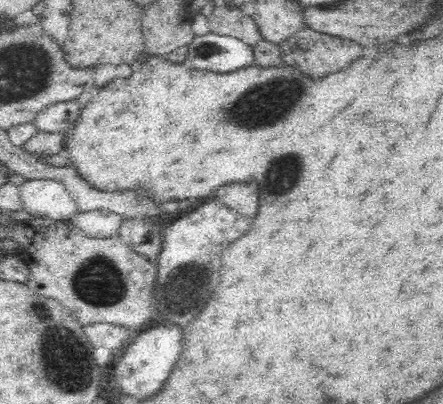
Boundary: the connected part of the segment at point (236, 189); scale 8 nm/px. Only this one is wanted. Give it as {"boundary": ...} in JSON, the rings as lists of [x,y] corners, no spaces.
{"boundary":[[[255,182],[229,184],[220,187],[215,195],[219,202],[233,208],[241,216],[255,216],[259,208],[259,186]]]}

